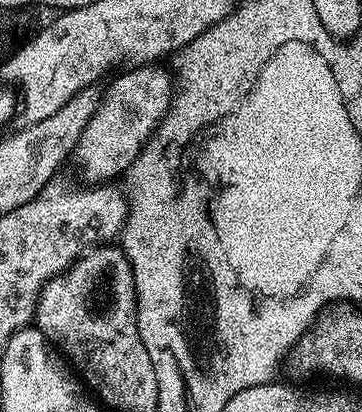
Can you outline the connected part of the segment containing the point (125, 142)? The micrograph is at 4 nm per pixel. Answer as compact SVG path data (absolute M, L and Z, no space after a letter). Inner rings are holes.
M135 65L119 73L124 75L116 74L110 80L111 85L107 91L105 89L105 94L100 98L93 117L89 117L89 125L85 125L73 152L73 163L79 166L79 171L87 178L84 180L88 184L103 185L108 181L118 180L115 179L118 175L120 178L126 173L141 153L143 146L149 141L151 134L155 132L155 128L170 111L173 98L173 75L168 68L166 71L159 66L163 65Z

